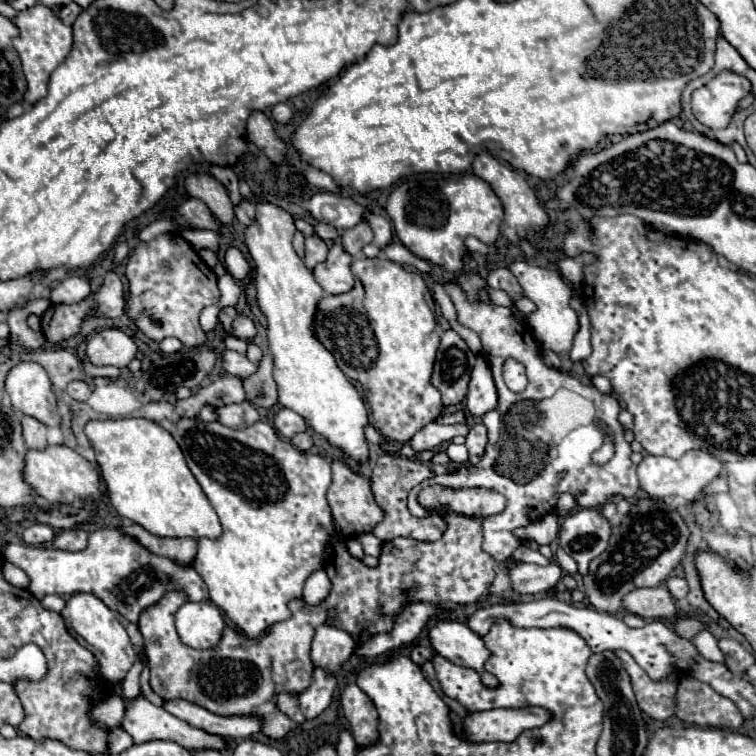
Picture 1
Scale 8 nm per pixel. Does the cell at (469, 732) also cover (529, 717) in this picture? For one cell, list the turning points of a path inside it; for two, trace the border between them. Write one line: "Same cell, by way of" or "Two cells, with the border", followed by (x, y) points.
Same cell, by way of (494, 714)

